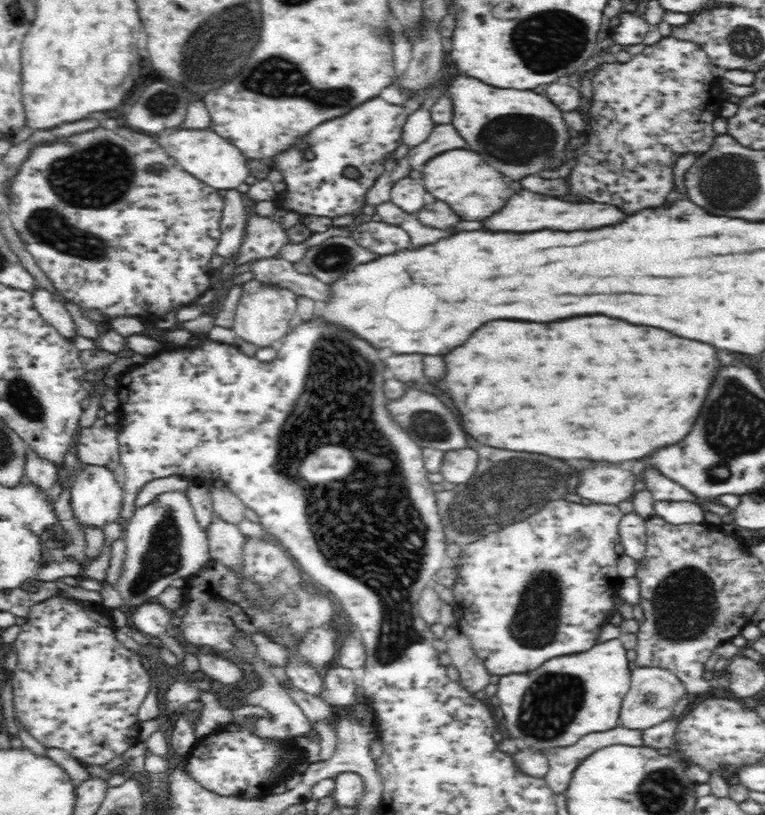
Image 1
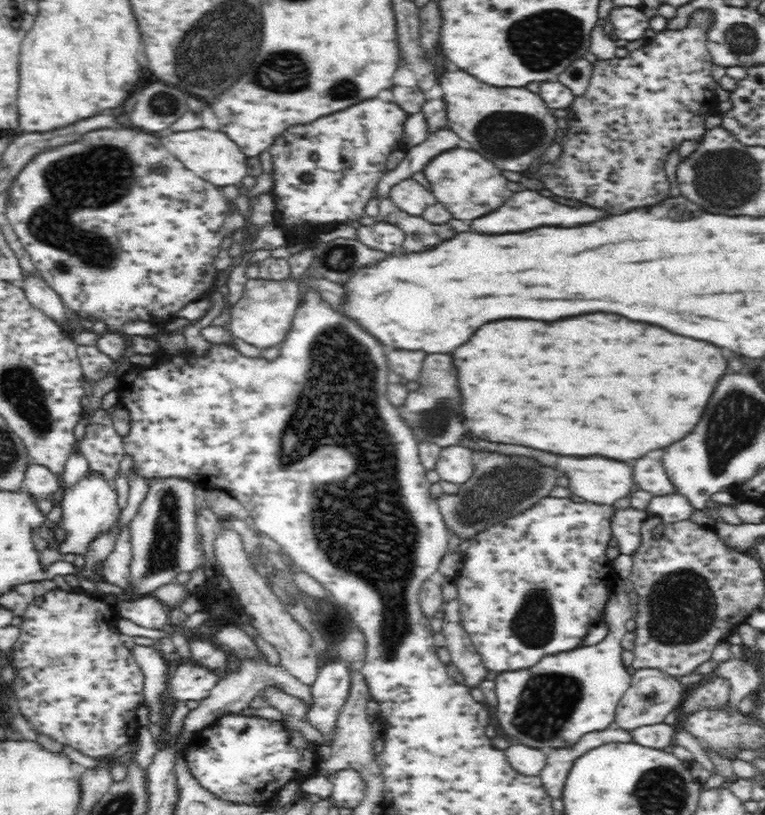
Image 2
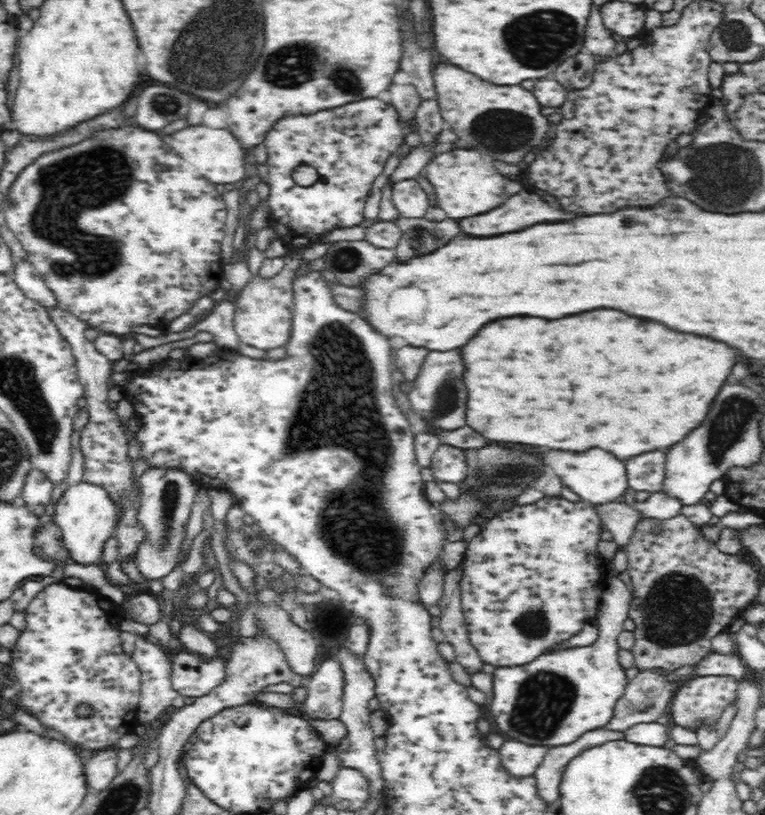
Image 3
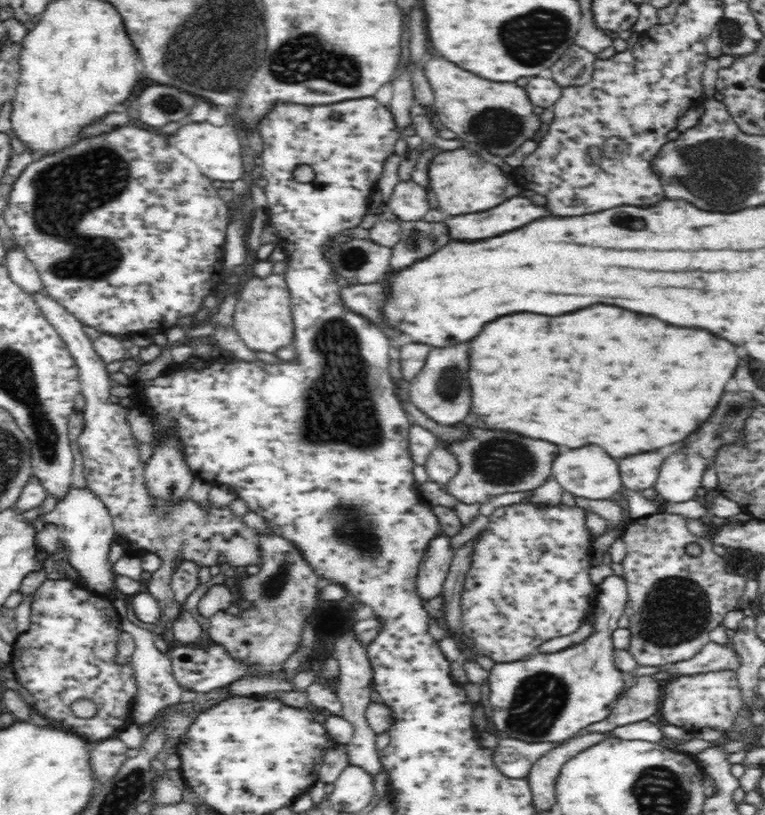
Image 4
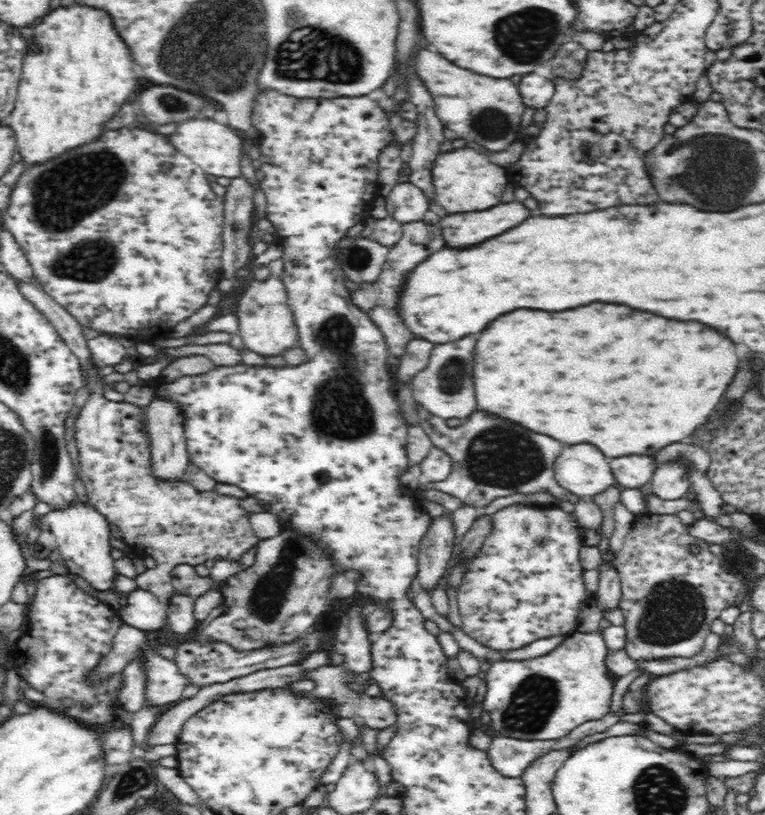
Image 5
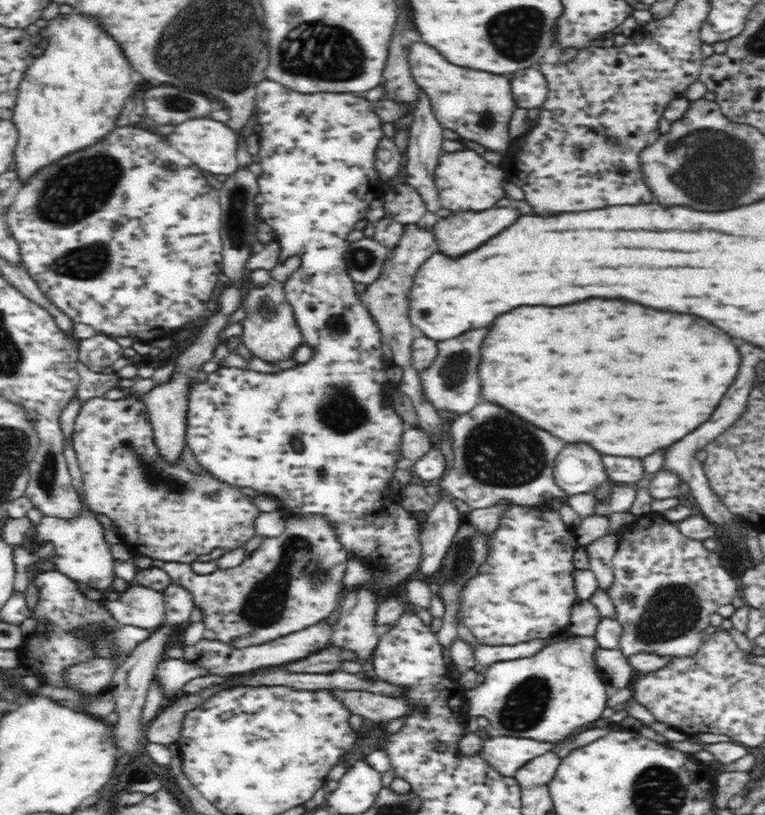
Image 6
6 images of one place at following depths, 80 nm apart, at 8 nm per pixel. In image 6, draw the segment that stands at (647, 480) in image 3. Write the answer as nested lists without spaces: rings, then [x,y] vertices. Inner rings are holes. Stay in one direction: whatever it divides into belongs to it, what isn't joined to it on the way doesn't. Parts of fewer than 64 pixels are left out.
[[[603,455],[609,478],[615,484],[630,485],[650,475],[644,470],[642,458]]]

